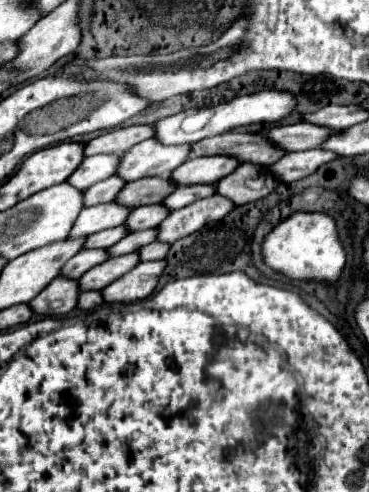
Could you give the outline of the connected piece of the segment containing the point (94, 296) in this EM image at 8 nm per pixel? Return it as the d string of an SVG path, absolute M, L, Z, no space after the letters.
M81 292L79 294L79 310L95 310L95 308L99 308L103 304L103 296L101 296L101 292Z

